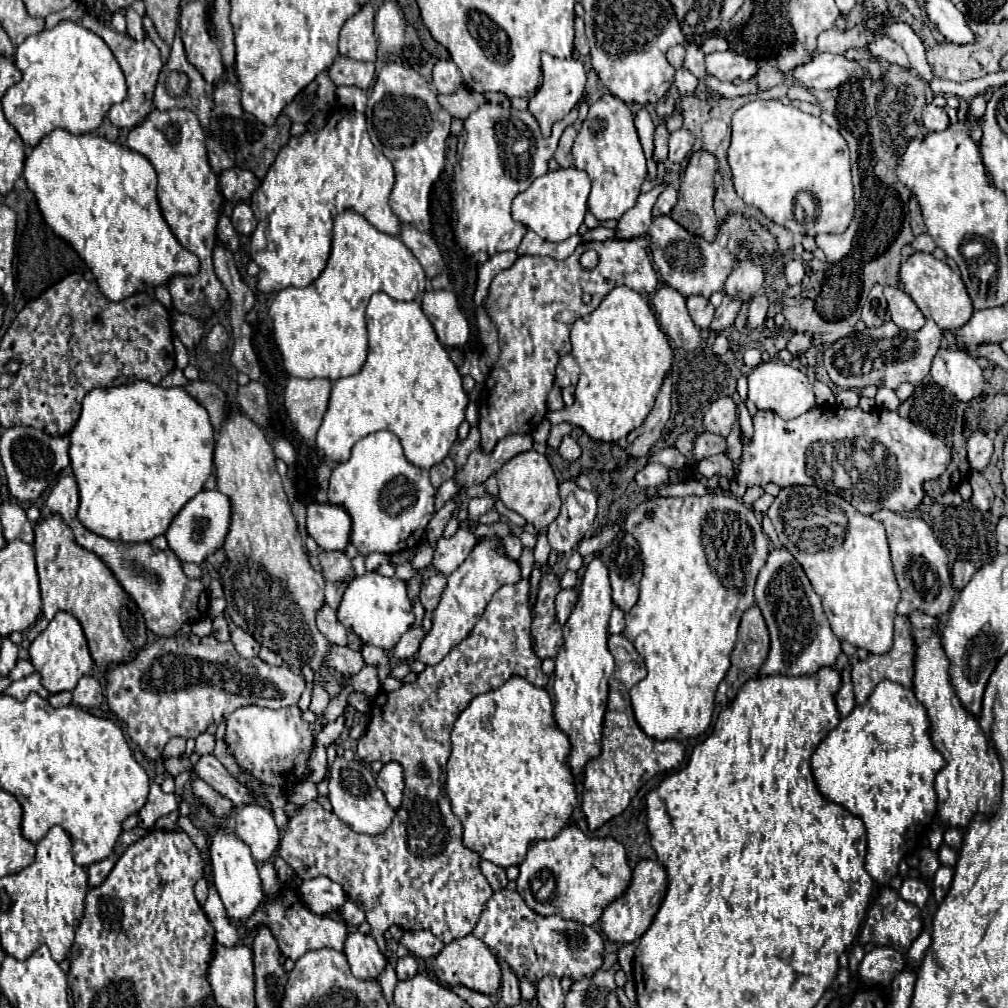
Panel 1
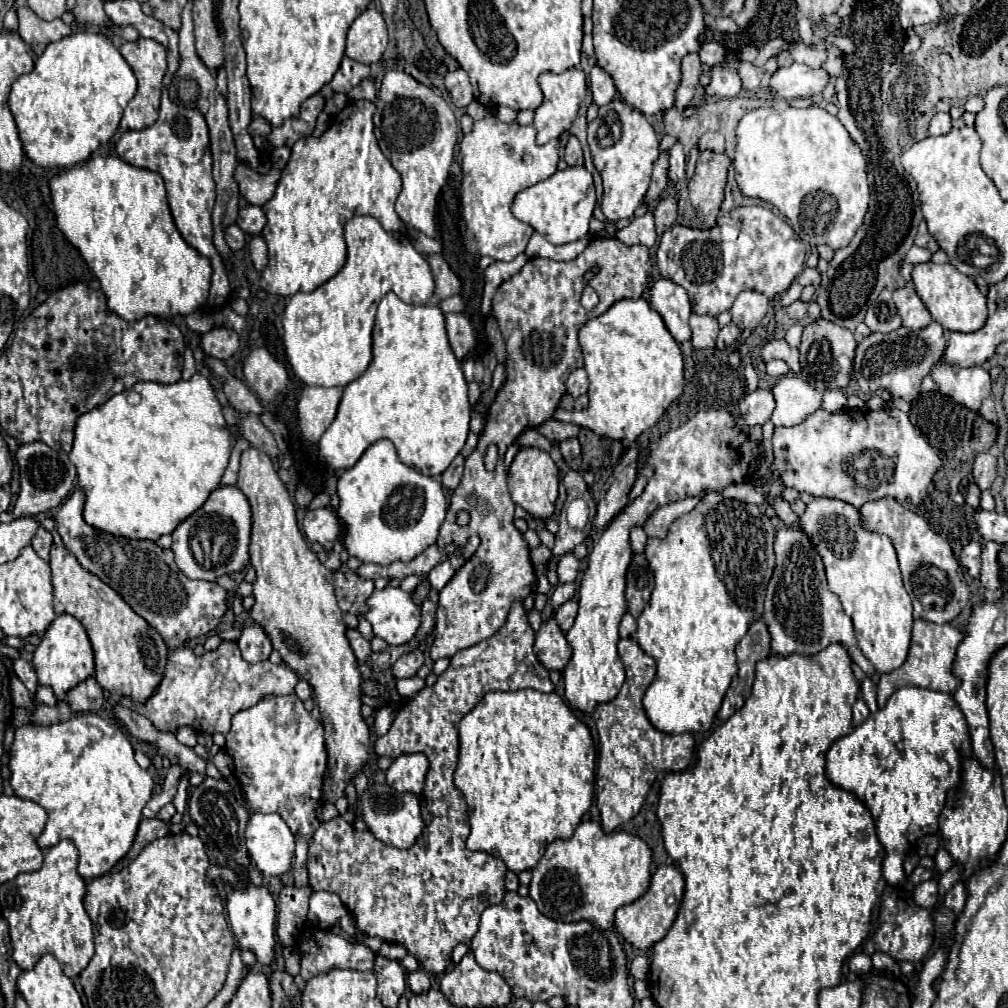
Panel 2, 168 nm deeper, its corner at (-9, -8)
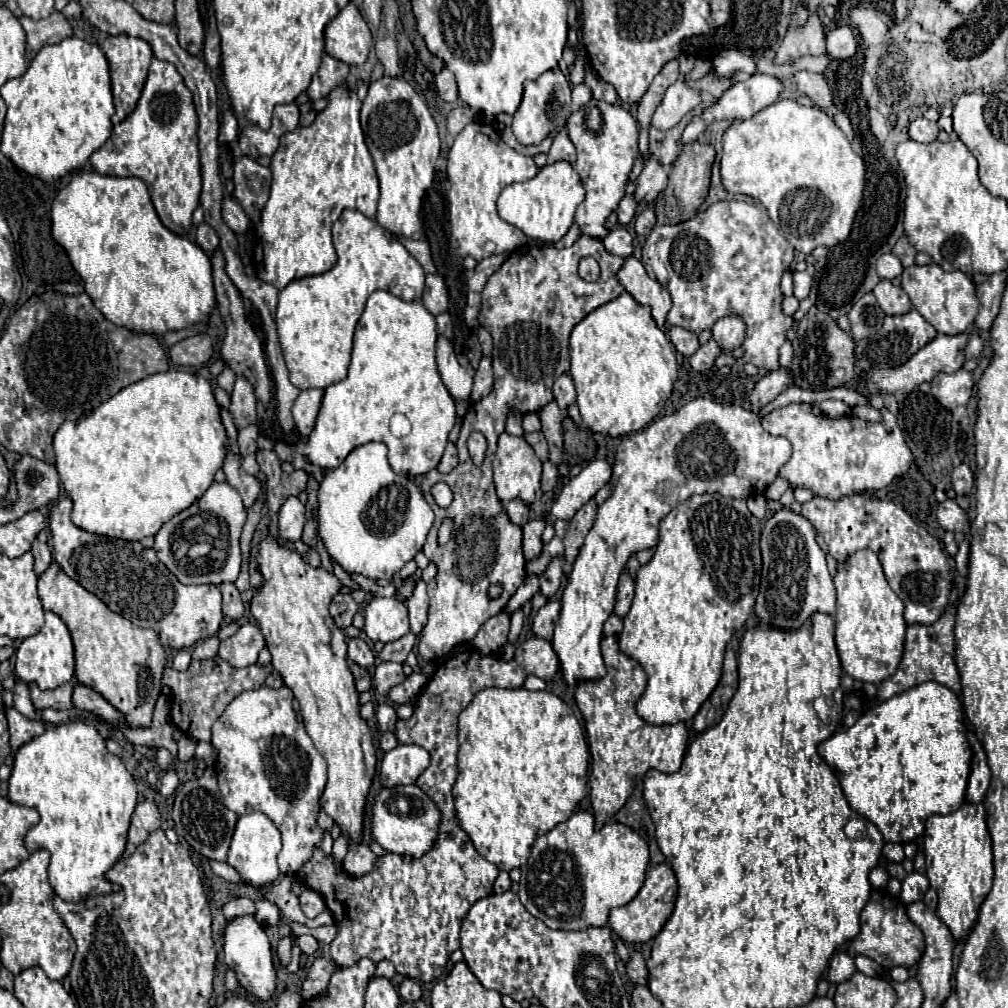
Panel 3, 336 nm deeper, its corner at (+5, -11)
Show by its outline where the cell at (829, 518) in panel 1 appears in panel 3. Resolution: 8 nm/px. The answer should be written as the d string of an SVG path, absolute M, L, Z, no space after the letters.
M868 548L850 554L844 562L838 562L836 574L834 574L834 584L836 584L836 594L838 594L836 596L836 648L838 648L842 668L854 680L878 684L878 682L886 680L890 674L894 674L894 670L898 668L898 662L902 658L904 632L906 632L904 604L890 590L878 556Z

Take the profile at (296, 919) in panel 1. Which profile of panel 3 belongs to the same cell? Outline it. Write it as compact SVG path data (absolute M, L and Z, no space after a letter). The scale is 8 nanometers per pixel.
M322 956L314 960L312 966L306 970L306 978L302 982L302 998L310 1000L318 996L328 986L328 980L334 970L336 970L336 964L332 960L322 958Z

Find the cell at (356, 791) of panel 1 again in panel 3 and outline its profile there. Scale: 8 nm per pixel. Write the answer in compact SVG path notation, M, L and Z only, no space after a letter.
M396 786L396 788L382 788L372 802L372 836L374 840L386 850L394 854L410 854L420 858L438 834L440 814L434 802L418 790L418 786Z

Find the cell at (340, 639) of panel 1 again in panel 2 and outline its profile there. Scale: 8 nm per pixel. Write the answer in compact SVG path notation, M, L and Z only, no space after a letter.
M348 629L346 635L348 635L348 641L350 641L350 645L352 645L352 649L354 649L358 661L364 663L364 661L370 657L370 653L372 653L370 641L364 639L364 637L360 635L360 631L356 631L356 629Z

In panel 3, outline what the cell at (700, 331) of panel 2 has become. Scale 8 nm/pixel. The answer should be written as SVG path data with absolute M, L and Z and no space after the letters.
M670 326L668 328L668 338L672 340L672 344L676 346L676 350L682 356L692 356L700 348L698 336L694 332L682 328L682 326Z

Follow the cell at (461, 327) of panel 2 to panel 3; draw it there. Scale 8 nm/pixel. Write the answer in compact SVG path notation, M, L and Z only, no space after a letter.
M442 334L438 336L438 342L436 342L436 362L438 362L442 382L452 394L452 398L468 400L472 390L472 374L458 364L452 350L452 342Z

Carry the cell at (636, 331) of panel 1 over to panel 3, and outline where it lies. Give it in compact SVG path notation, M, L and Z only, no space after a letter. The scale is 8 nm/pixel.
M628 292L596 308L574 326L570 362L582 426L612 438L646 428L664 408L678 376L670 340L652 320L650 308L638 304Z

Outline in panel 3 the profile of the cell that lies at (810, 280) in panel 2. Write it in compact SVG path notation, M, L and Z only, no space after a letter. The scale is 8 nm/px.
M794 272L794 296L798 300L804 300L810 294L812 276L808 272Z

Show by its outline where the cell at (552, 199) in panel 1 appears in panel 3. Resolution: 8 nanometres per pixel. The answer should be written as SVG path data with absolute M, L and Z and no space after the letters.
M556 162L540 168L532 180L506 186L498 198L498 214L504 222L520 228L528 238L554 244L572 226L574 212L584 200L584 194L584 186L576 170L568 162Z

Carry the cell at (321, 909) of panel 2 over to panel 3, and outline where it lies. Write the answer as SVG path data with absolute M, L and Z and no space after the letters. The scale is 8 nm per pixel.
M306 888L306 890L300 894L300 908L302 908L302 912L304 912L308 918L316 918L320 912L326 910L326 904L324 904L324 898L322 898L318 892Z

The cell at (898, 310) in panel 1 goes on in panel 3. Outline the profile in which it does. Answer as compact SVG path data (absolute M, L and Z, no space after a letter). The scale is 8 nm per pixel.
M880 280L878 286L874 288L874 296L878 298L880 308L888 316L902 316L912 310L912 304L910 304L910 298L906 296L906 292L902 288L892 286L890 280Z

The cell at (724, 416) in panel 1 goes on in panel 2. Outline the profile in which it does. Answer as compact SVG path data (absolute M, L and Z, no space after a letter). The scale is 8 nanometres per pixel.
M772 387L756 389L754 393L750 393L742 399L738 423L740 425L762 425L770 419L774 405L776 403L772 399Z

